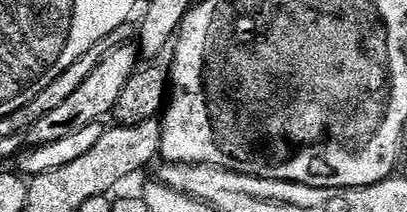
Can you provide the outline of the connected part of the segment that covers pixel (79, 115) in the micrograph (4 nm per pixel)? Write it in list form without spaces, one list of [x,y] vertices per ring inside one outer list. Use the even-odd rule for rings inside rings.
[[[131,43],[109,51],[109,55],[101,59],[97,71],[93,71],[93,75],[89,75],[89,79],[85,79],[81,87],[77,87],[74,95],[69,95],[69,99],[65,99],[61,107],[49,111],[45,119],[37,119],[37,123],[33,123],[33,127],[26,132],[26,144],[34,147],[53,143],[56,139],[65,139],[65,135],[73,135],[73,131],[81,131],[81,127],[89,127],[89,123],[102,122],[103,116],[106,113],[108,116],[114,110],[125,83],[135,73],[137,68],[135,57],[137,58],[137,49]]]

